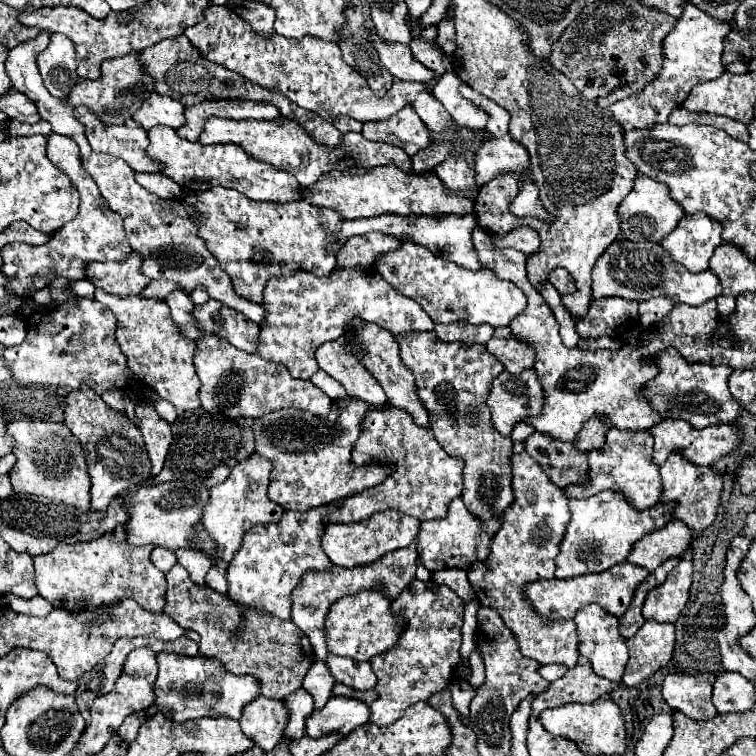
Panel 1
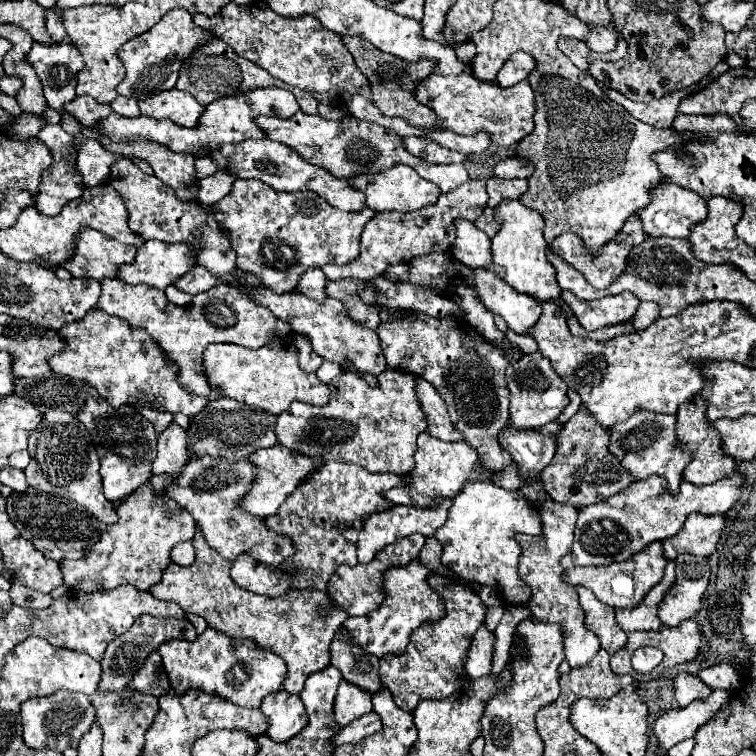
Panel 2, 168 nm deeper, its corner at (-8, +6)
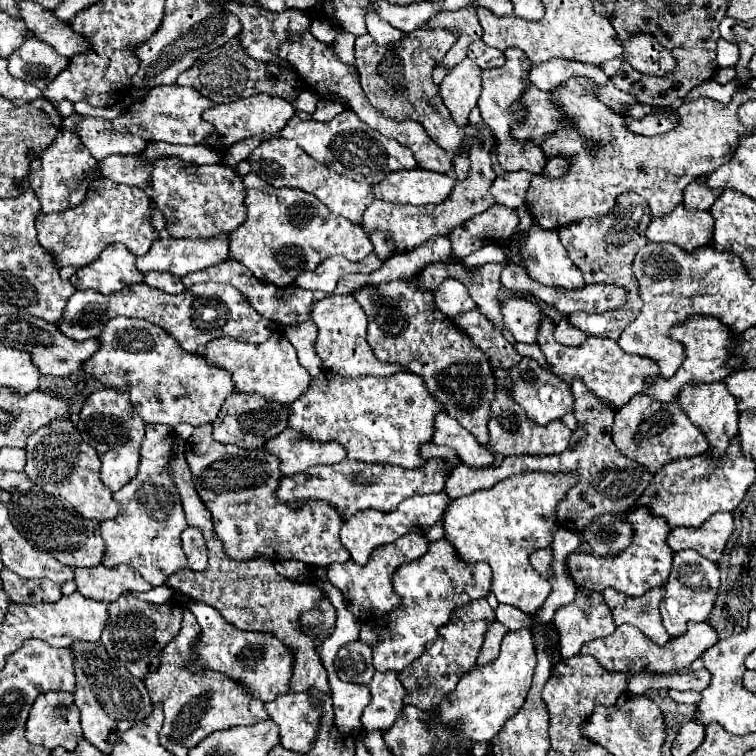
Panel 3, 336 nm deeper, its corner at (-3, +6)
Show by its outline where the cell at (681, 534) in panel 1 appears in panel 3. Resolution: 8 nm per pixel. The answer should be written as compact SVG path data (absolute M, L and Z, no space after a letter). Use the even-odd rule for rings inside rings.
M714 513L700 527L676 527L668 535L666 543L672 551L694 549L702 557L710 561L718 561L732 531L734 531L732 513Z

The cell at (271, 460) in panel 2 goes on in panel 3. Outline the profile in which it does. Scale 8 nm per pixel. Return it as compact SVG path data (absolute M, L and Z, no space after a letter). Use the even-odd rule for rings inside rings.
M284 429L280 435L266 441L264 449L280 459L278 469L282 477L292 477L314 465L332 465L344 459L344 449L340 449L334 441L308 441L298 433L290 433L290 429Z

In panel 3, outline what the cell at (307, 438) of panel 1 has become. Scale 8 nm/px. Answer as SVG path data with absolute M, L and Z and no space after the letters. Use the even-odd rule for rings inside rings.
M320 373L310 389L290 403L288 427L306 435L314 441L336 441L340 443L348 459L364 463L390 463L404 469L420 467L424 461L418 457L418 449L424 441L432 439L432 417L442 411L442 405L430 395L424 379L414 373L394 373L390 377L340 377L332 373Z

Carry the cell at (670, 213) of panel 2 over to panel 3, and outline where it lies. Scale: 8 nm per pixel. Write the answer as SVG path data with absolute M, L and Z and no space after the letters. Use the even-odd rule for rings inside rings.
M682 203L666 217L652 217L646 237L654 243L670 241L686 251L702 247L710 241L714 221L710 211L688 211Z

